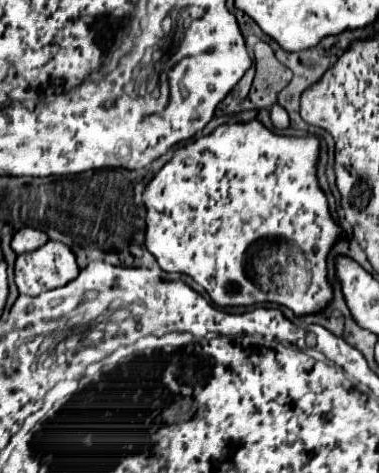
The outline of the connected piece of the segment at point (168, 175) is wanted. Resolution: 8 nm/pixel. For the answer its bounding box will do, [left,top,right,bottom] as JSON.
[144,119,346,317]

